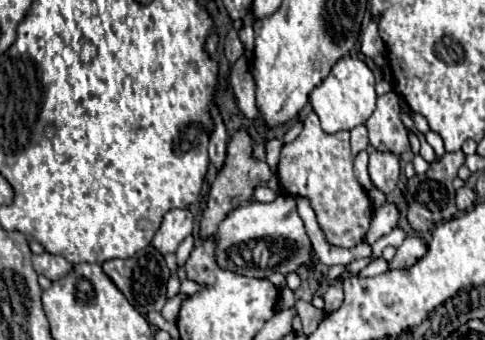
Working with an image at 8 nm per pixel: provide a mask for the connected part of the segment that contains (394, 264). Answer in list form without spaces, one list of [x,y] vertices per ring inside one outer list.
[[[411,235],[397,249],[395,259],[391,261],[391,269],[407,269],[415,265],[419,259],[423,259],[425,253],[427,253],[427,241],[419,235]]]

